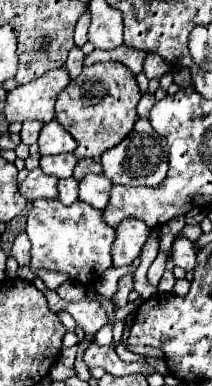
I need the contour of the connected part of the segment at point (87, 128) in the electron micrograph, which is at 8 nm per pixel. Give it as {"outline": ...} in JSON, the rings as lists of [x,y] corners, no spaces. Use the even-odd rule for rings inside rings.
{"outline":[[[101,62],[85,66],[83,72],[67,84],[55,104],[55,118],[75,138],[77,158],[99,160],[101,154],[117,146],[131,130],[137,120],[135,100],[139,102],[141,90],[135,82],[135,74],[119,62]]]}

